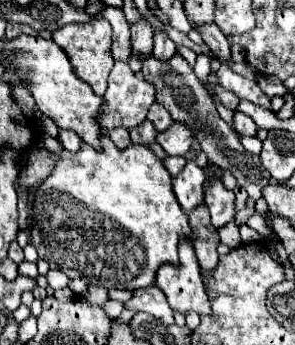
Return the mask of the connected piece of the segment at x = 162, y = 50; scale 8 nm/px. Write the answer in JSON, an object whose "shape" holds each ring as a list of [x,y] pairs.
{"shape":[[[156,33],[152,55],[158,59],[170,59],[170,55],[174,55],[174,53],[176,53],[176,43],[172,39],[168,39],[164,33]]]}

